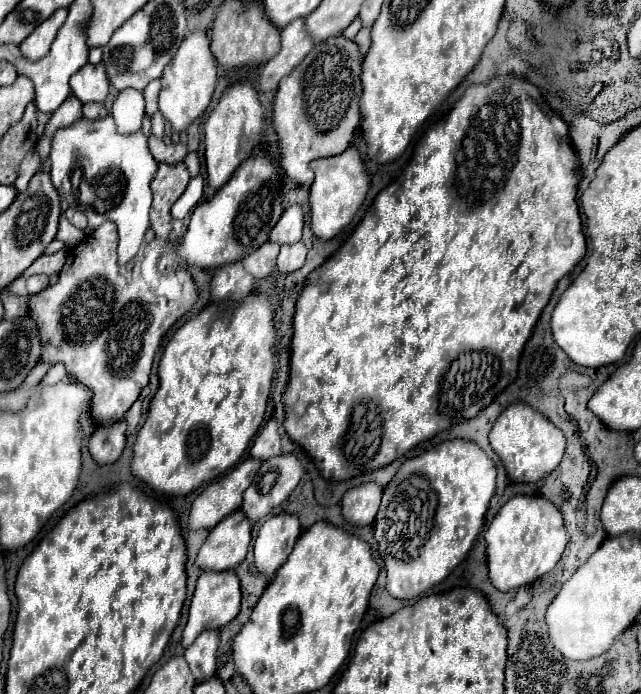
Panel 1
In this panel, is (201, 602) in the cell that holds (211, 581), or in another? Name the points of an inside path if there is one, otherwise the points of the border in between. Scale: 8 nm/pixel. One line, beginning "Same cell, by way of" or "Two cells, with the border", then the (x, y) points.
Same cell, by way of (205, 586)

